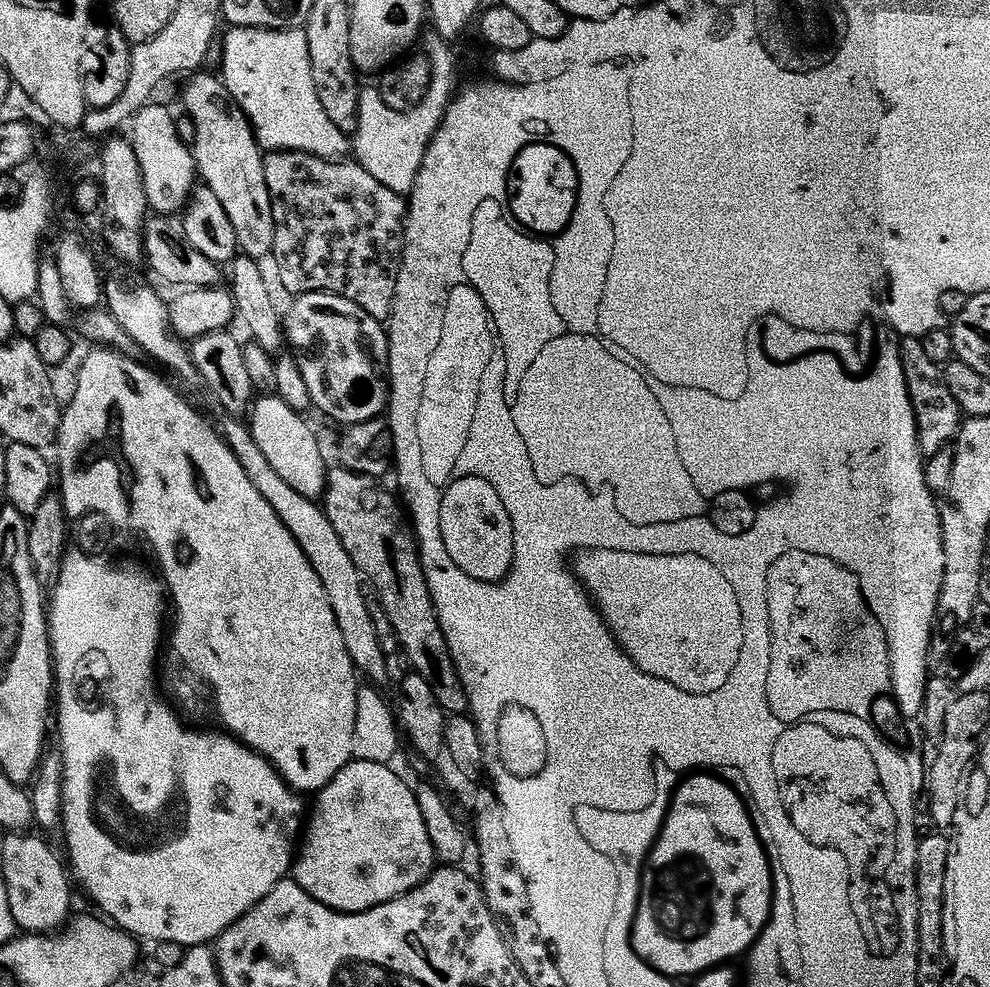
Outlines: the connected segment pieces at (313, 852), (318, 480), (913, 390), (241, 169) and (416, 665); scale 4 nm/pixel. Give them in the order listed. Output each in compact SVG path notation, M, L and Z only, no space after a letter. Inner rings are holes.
M353 758L340 767L325 788L315 793L314 799L290 876L318 902L336 912L365 912L376 904L385 904L409 892L432 871L432 843L430 834L426 834L426 822L422 822L422 810L418 810L413 785L408 785L392 766Z
M260 394L250 405L246 425L254 442L258 442L258 450L262 450L262 455L266 457L266 462L270 462L272 469L286 482L290 482L290 486L294 486L298 494L315 497L322 488L324 456L320 453L320 444L316 441L311 426L304 419L301 413L286 406L286 402L282 402L280 396Z
M905 336L899 343L900 365L910 394L910 406L914 410L918 446L921 453L931 454L945 447L960 431L962 413L954 394L950 394L946 386L941 365L936 365L931 354L924 349L925 341L919 336Z
M197 71L184 84L183 111L196 127L190 145L198 165L198 176L203 187L222 202L230 226L234 226L237 249L243 255L267 257L274 242L274 214L270 194L266 190L264 158L256 143L256 134L243 110L228 95L228 87L219 75Z
M343 466L335 467L327 469L326 487L322 492L322 507L326 518L330 518L330 526L334 526L338 538L342 538L346 554L350 554L354 566L370 588L372 583L371 591L386 610L390 626L394 626L397 645L402 652L404 648L405 658L412 663L409 664L411 671L426 678L434 698L438 698L438 706L442 706L446 714L467 713L468 699L450 658L446 638L438 626L424 567L420 565L420 549L413 529L405 523L406 516L397 497L392 497L384 488L376 488L377 481L373 477L351 472Z

